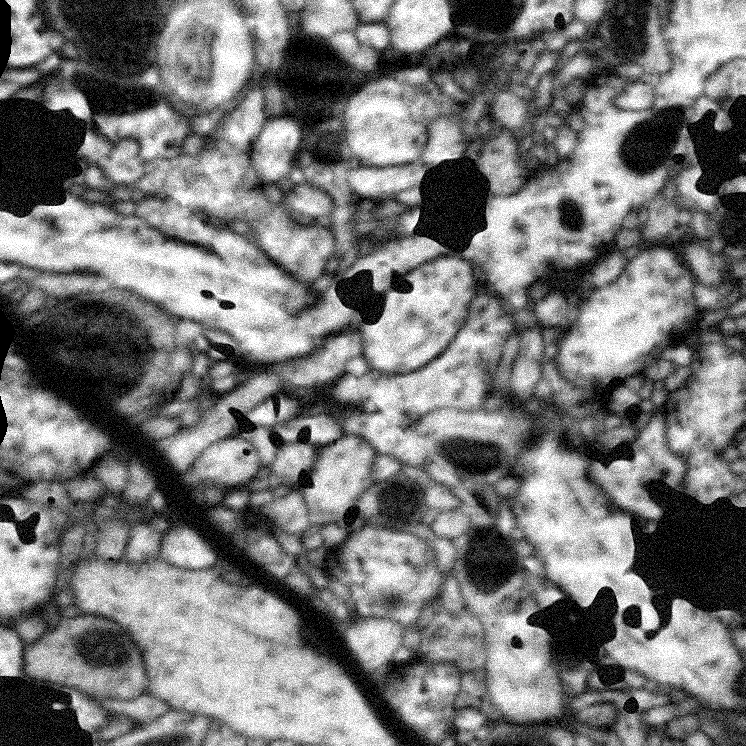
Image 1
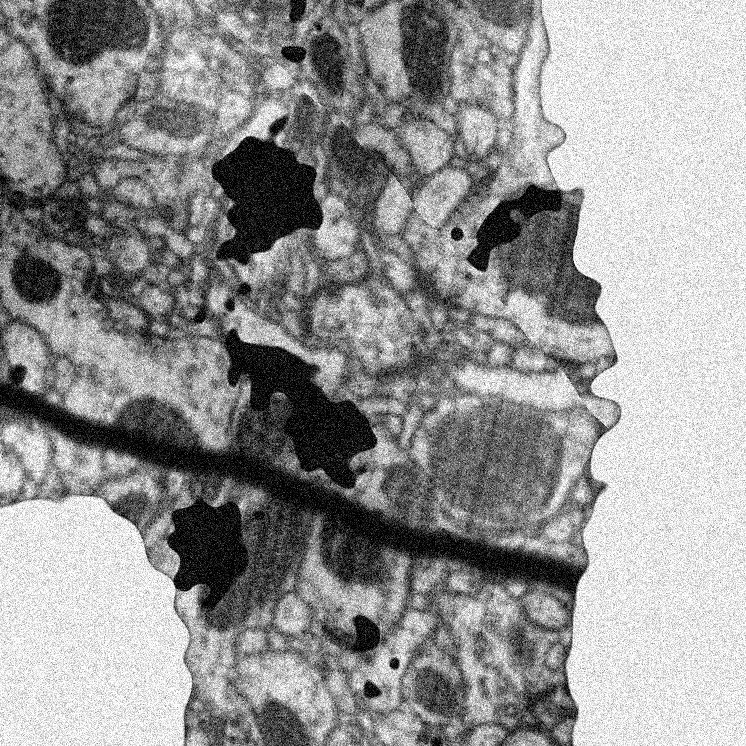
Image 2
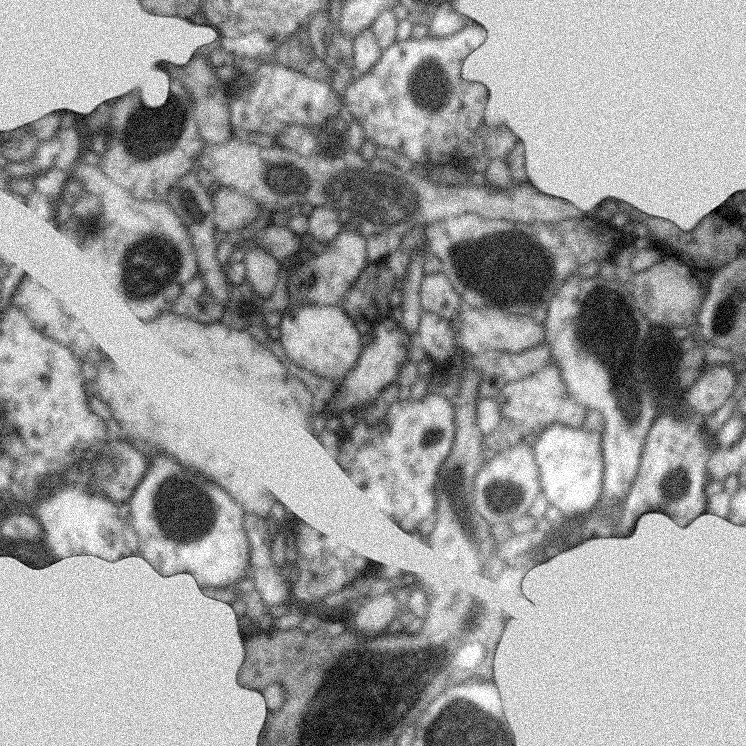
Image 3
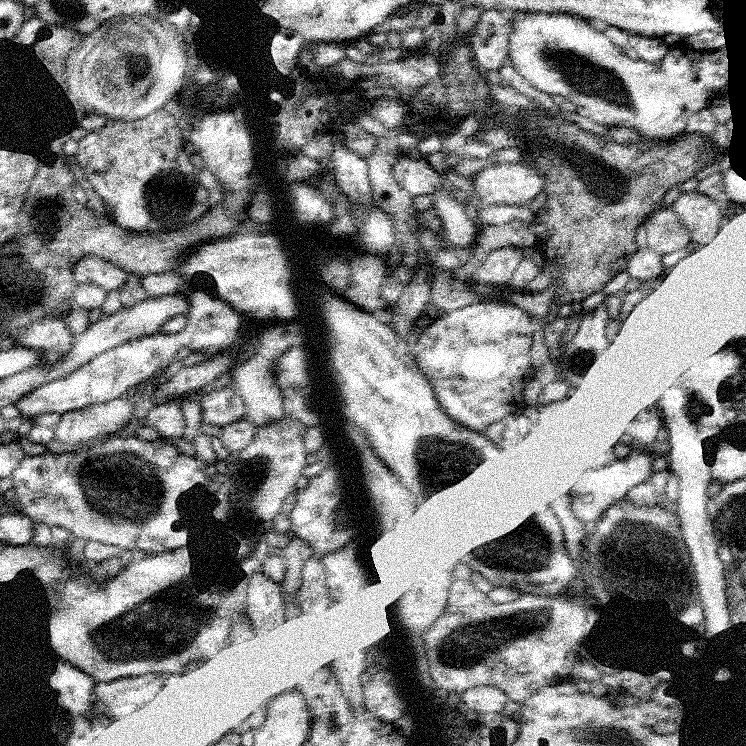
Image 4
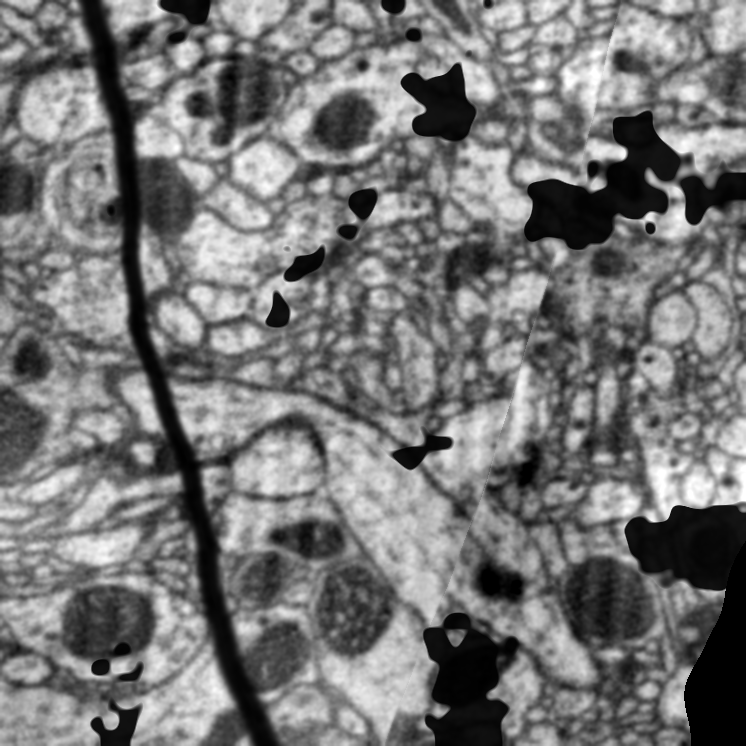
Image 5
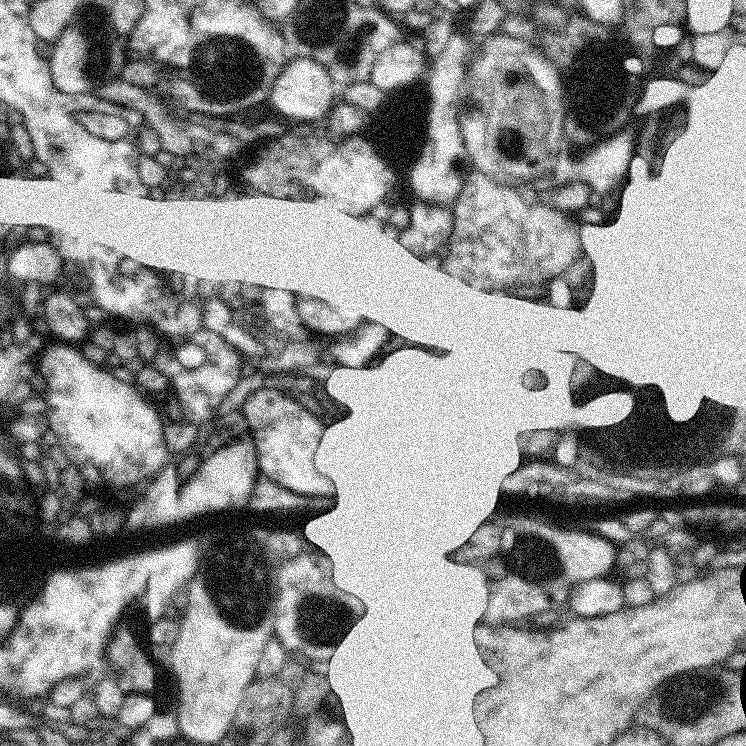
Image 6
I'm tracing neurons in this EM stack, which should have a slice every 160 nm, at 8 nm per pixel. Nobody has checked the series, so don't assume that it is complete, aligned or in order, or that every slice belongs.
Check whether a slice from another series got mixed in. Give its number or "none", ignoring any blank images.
2

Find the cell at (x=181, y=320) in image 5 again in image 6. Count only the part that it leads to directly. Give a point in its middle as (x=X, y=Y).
(x=427, y=225)

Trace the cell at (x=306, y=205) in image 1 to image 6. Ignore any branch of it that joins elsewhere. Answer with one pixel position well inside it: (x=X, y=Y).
(x=351, y=350)

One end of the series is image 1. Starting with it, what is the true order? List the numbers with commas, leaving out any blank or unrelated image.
1, 6, 5, 4, 3

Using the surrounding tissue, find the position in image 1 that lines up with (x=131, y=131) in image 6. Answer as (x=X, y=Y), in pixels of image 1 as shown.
(x=587, y=107)

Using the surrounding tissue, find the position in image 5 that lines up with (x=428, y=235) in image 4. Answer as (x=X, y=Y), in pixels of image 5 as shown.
(x=425, y=345)

